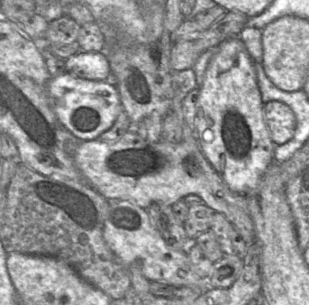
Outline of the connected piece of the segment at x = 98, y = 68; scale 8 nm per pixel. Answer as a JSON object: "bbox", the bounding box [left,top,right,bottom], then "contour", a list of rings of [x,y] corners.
{"bbox":[66,51,111,80],"contour":[[[79,51],[66,60],[68,73],[83,79],[106,80],[111,73],[110,62],[104,52]]]}

